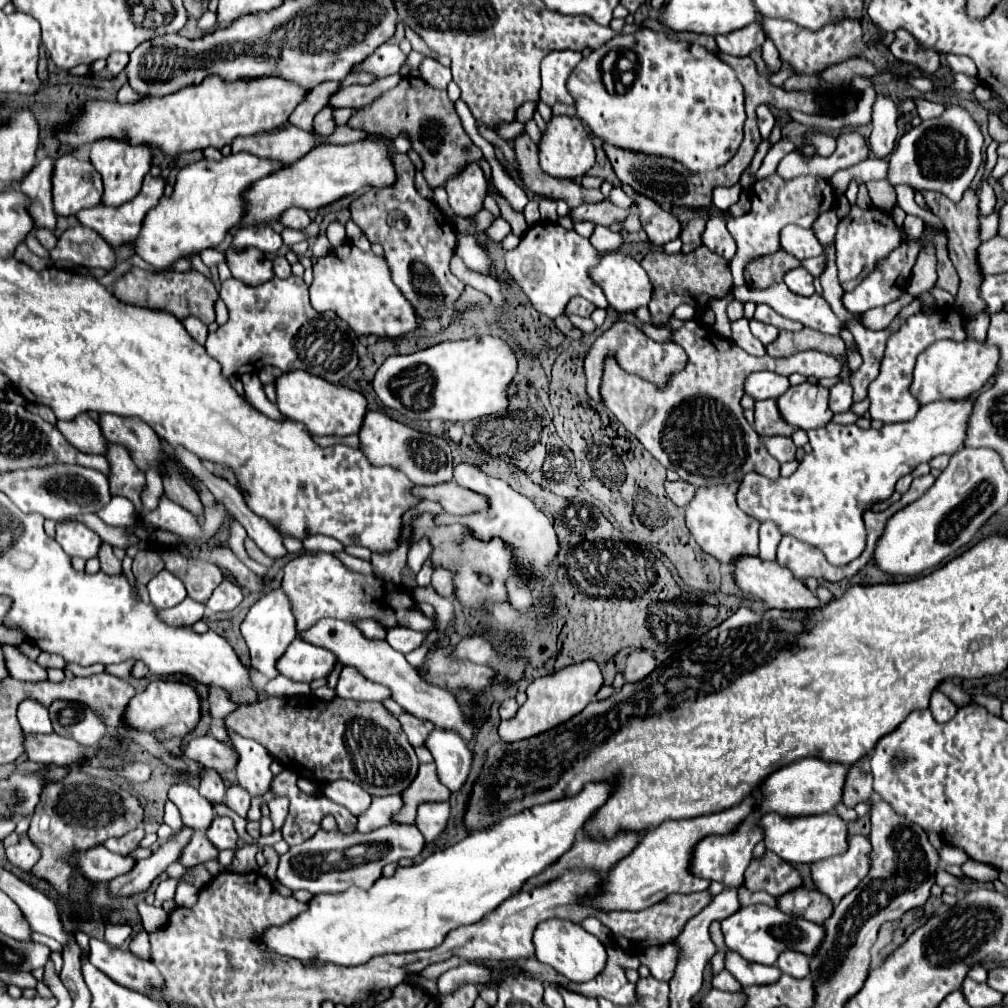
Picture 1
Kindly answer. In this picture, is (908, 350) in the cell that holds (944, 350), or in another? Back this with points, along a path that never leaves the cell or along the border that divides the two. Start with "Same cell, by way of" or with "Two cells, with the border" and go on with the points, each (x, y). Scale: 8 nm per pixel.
Two cells, with the border (920, 406), (915, 396), (911, 395), (910, 392), (913, 369), (915, 368), (917, 357), (937, 341), (951, 340), (961, 342), (967, 339)

